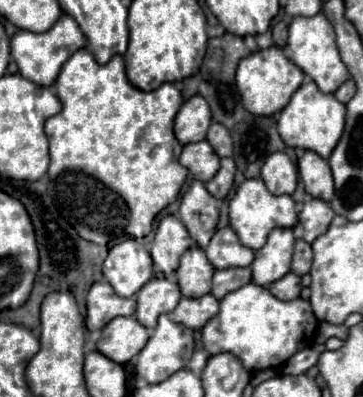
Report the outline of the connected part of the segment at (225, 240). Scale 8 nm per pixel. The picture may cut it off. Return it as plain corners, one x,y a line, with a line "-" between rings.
223,227
215,231
213,239
205,247
207,259
215,269
225,269
225,267
249,267
253,263
255,251
241,245
237,239
235,231
231,227

